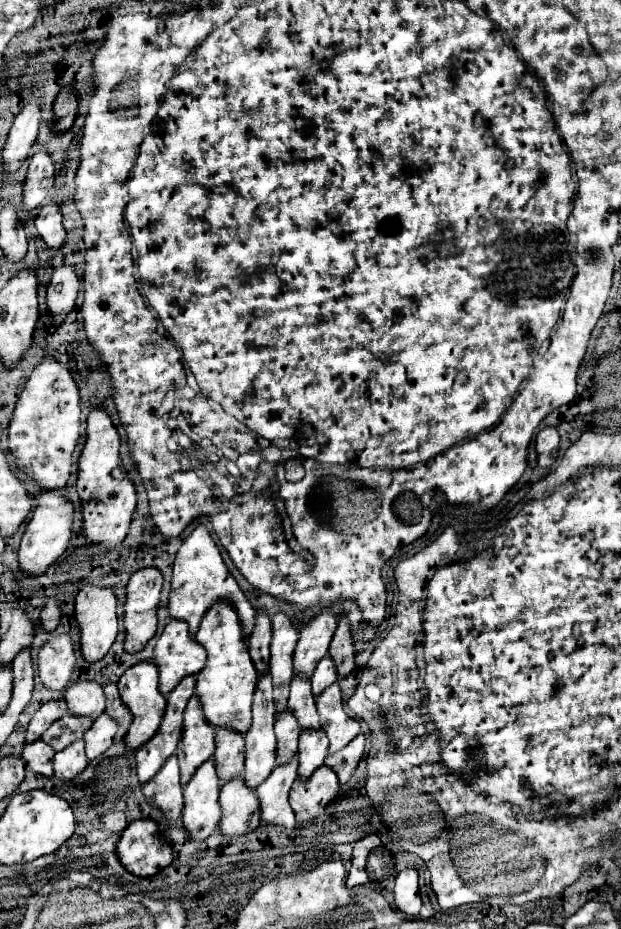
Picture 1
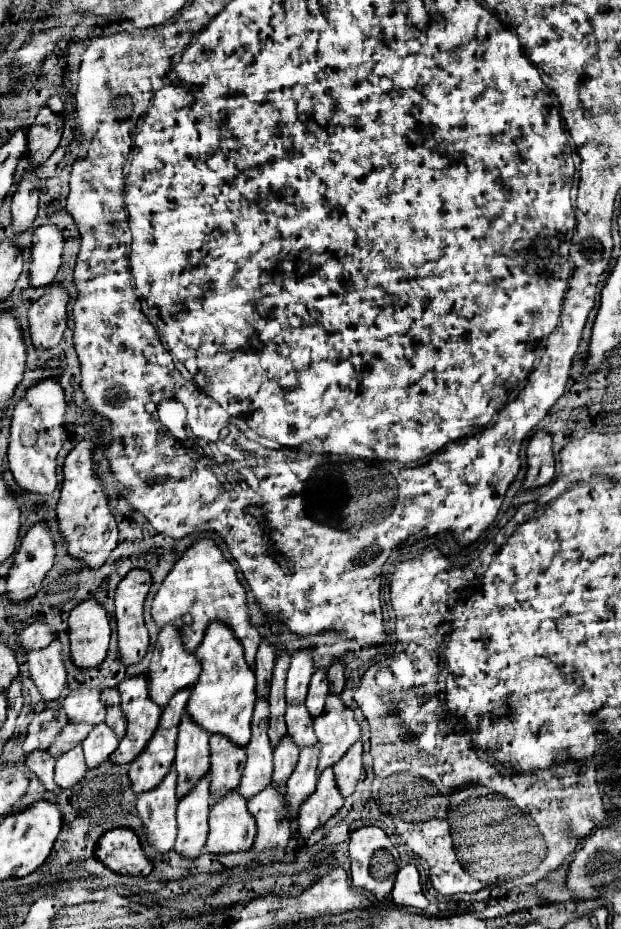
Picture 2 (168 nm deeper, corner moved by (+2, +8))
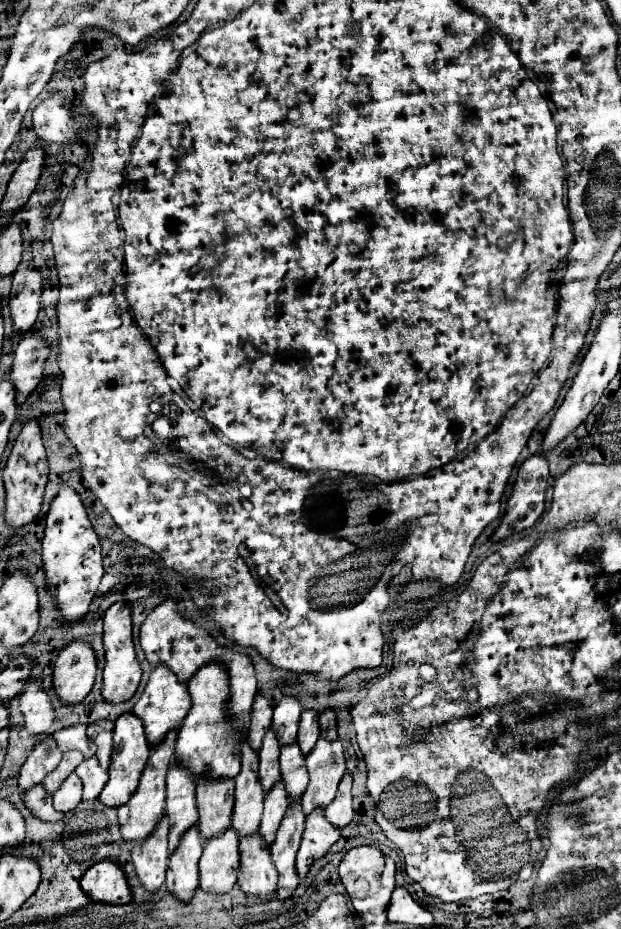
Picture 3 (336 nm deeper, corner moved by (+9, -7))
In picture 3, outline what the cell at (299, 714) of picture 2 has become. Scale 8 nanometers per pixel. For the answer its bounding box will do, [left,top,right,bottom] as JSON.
[280,743,308,805]

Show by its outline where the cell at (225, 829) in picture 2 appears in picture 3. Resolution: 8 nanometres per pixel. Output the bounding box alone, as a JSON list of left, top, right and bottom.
[200,829,238,895]

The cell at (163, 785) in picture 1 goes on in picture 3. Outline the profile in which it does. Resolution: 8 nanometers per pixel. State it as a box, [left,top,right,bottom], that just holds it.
[132,817,168,893]

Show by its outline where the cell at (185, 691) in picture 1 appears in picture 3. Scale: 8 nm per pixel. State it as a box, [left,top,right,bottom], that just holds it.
[118,731,176,843]

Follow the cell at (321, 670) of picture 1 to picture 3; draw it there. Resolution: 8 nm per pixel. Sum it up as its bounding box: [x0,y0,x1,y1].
[298,711,320,755]

